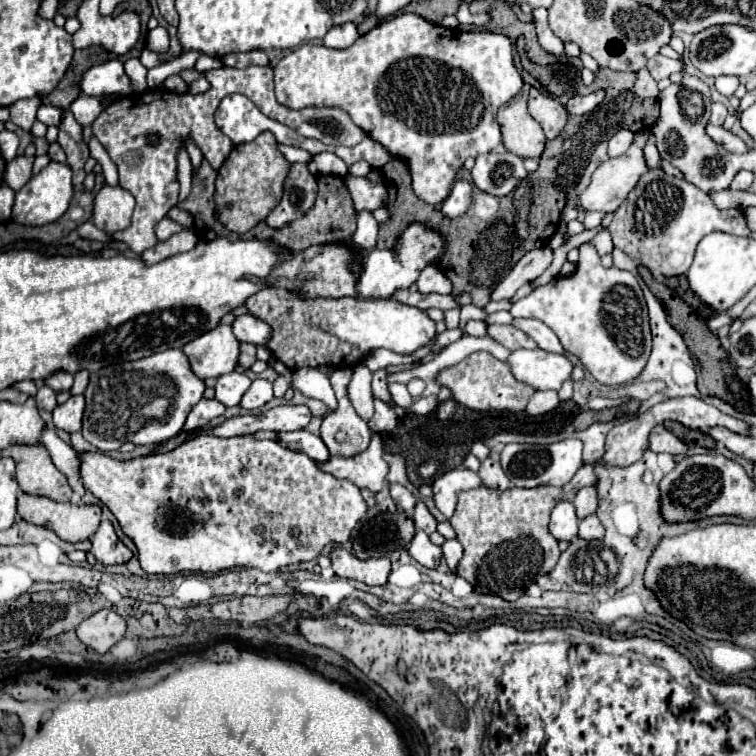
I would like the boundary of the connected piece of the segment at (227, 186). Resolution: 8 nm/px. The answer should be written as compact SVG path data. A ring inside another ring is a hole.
M263 131L255 141L233 147L215 181L219 221L239 235L255 227L259 221L265 221L267 213L279 203L279 197L283 195L283 177L287 177L287 169L289 163L269 131Z

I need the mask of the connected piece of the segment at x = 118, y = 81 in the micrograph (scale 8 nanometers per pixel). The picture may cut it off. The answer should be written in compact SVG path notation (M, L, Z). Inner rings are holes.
M109 59L105 63L89 67L79 81L79 89L81 93L91 97L101 97L111 93L117 93L117 95L133 93L129 77L123 71L123 63L117 59Z

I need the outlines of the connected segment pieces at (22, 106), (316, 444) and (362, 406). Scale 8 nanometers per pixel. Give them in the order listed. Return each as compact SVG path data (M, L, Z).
M35 95L35 97L31 97L31 99L19 99L19 101L15 101L15 103L9 107L9 111L11 111L11 121L13 121L15 125L19 125L23 131L31 133L31 127L33 127L33 123L35 123L35 111L37 111L39 105L41 105L41 97L39 97L39 95Z
M299 429L293 433L279 433L279 443L287 449L301 451L315 461L329 461L331 459L331 453L325 447L323 439L319 435L305 431L305 429Z
M361 363L353 369L353 379L349 383L349 399L357 415L365 421L373 417L373 393L371 393L371 373Z

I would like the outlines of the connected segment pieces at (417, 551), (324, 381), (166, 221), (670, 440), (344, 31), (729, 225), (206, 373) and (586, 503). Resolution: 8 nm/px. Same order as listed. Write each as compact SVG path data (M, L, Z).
M417 529L417 533L415 533L407 551L417 563L421 563L423 567L429 567L429 569L437 569L437 565L441 563L441 557L443 557L441 547L433 545L429 541L429 535L423 533L421 529Z
M301 367L293 371L291 385L301 391L305 397L323 401L331 411L337 409L337 399L329 383L329 375L319 367Z
M163 217L163 219L155 225L155 235L157 235L159 241L167 241L167 237L179 233L179 229L183 229L179 223L171 221L169 217Z
M657 425L653 431L651 431L651 437L649 437L649 449L655 451L655 453L671 453L671 455L685 455L689 451L689 447L679 441L671 431L667 431L663 425Z
M347 23L347 25L337 25L335 29L331 29L331 33L327 33L327 37L323 39L323 45L329 47L329 49L347 49L357 39L359 39L357 25Z
M649 169L641 175L623 205L613 213L609 233L617 249L645 265L653 277L685 275L693 263L697 243L711 231L725 231L747 237L751 231L743 221L741 209L717 209L707 193L685 179Z
M217 325L211 333L203 333L203 337L197 337L195 341L187 343L183 347L185 355L191 361L191 367L195 371L197 377L209 379L209 377L221 377L225 373L235 371L235 367L239 365L239 339L233 335L231 325Z
M583 487L575 495L573 505L575 505L575 511L577 511L579 519L583 519L587 515L593 515L597 511L597 493L595 493L595 487Z

